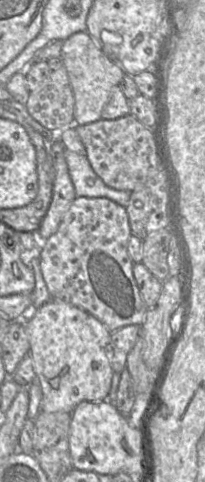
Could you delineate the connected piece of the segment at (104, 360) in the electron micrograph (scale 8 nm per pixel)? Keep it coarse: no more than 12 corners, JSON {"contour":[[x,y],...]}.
{"contour":[[59,299],[25,324],[40,411],[104,401],[111,333]]}

